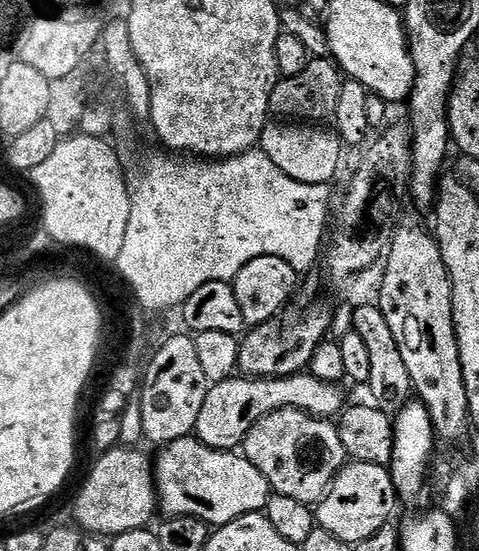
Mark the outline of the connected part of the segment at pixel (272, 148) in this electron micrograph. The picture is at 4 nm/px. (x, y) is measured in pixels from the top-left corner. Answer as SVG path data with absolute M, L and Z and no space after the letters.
M269 121L265 124L258 142L268 160L274 162L288 177L313 186L324 184L337 174L342 150L344 151L344 144L337 131L302 122Z

